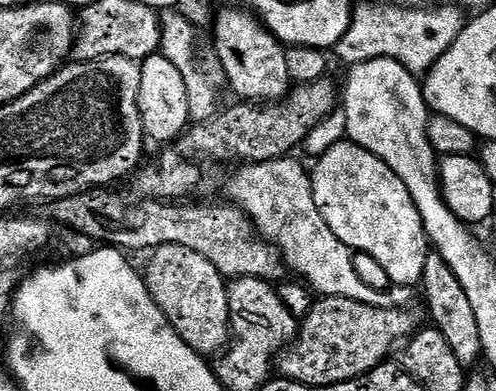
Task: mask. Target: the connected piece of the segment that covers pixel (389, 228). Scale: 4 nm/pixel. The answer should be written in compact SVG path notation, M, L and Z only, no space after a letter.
M341 140L317 160L311 175L314 204L342 244L361 255L369 254L396 286L417 285L423 279L430 243L422 216L410 200L406 184L386 163L353 142Z

